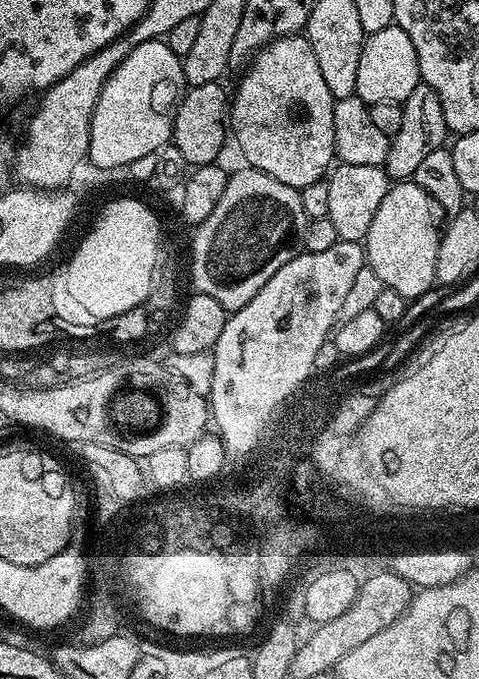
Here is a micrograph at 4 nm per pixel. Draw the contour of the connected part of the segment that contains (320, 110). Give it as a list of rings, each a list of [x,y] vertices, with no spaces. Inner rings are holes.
[[[300,34],[278,37],[265,45],[259,52],[252,56],[250,63],[243,69],[244,77],[240,80],[240,85],[230,96],[230,132],[236,135],[236,144],[240,147],[240,152],[245,156],[247,167],[257,168],[270,178],[278,178],[278,182],[286,182],[286,186],[297,190],[310,186],[310,182],[318,182],[329,175],[330,169],[336,160],[334,150],[334,101],[330,94],[326,81],[322,78],[322,73],[318,71],[318,61],[314,59],[314,50],[310,50],[310,42]]]

